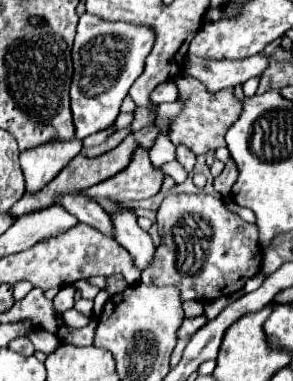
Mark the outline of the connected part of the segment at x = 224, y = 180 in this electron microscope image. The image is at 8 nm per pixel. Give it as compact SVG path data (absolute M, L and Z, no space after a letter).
M230 160L230 162L226 164L224 172L222 172L218 178L214 178L214 188L216 188L216 192L220 192L220 194L228 196L228 194L232 192L232 186L234 186L234 182L236 182L237 178L237 165L234 160Z

